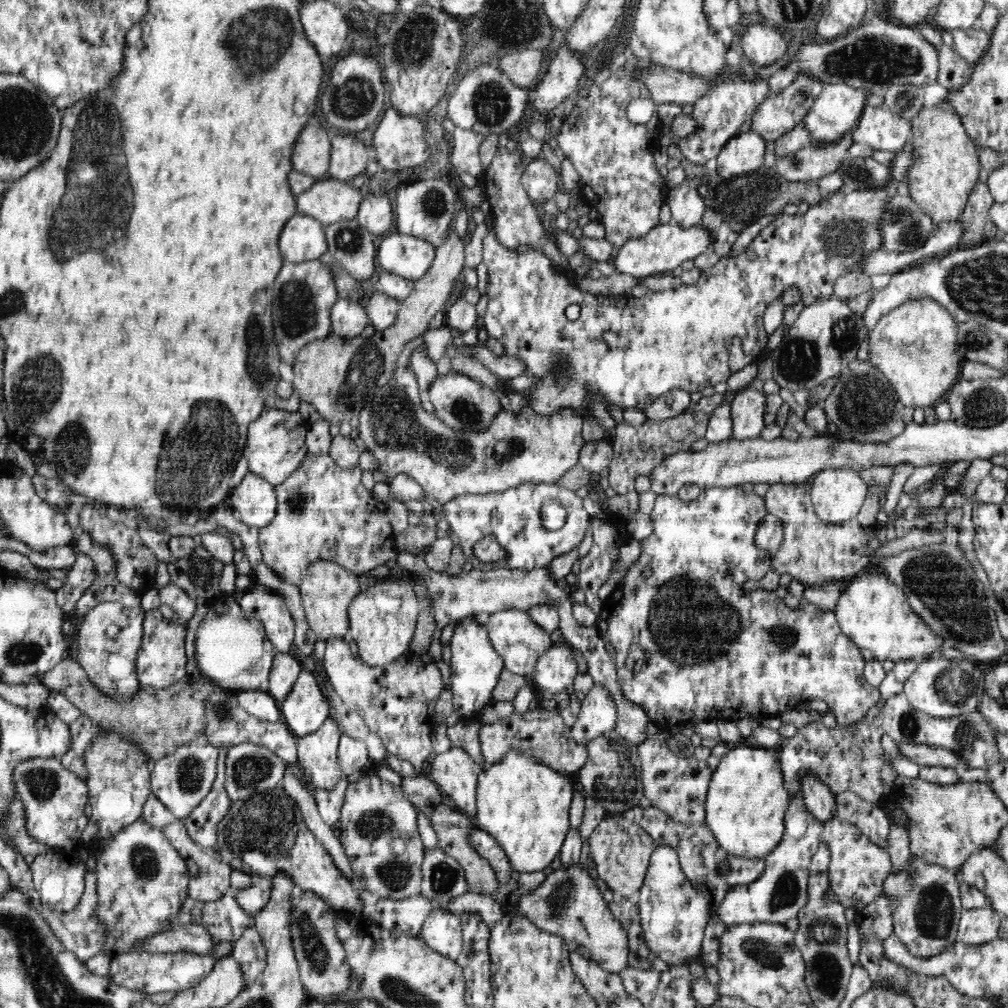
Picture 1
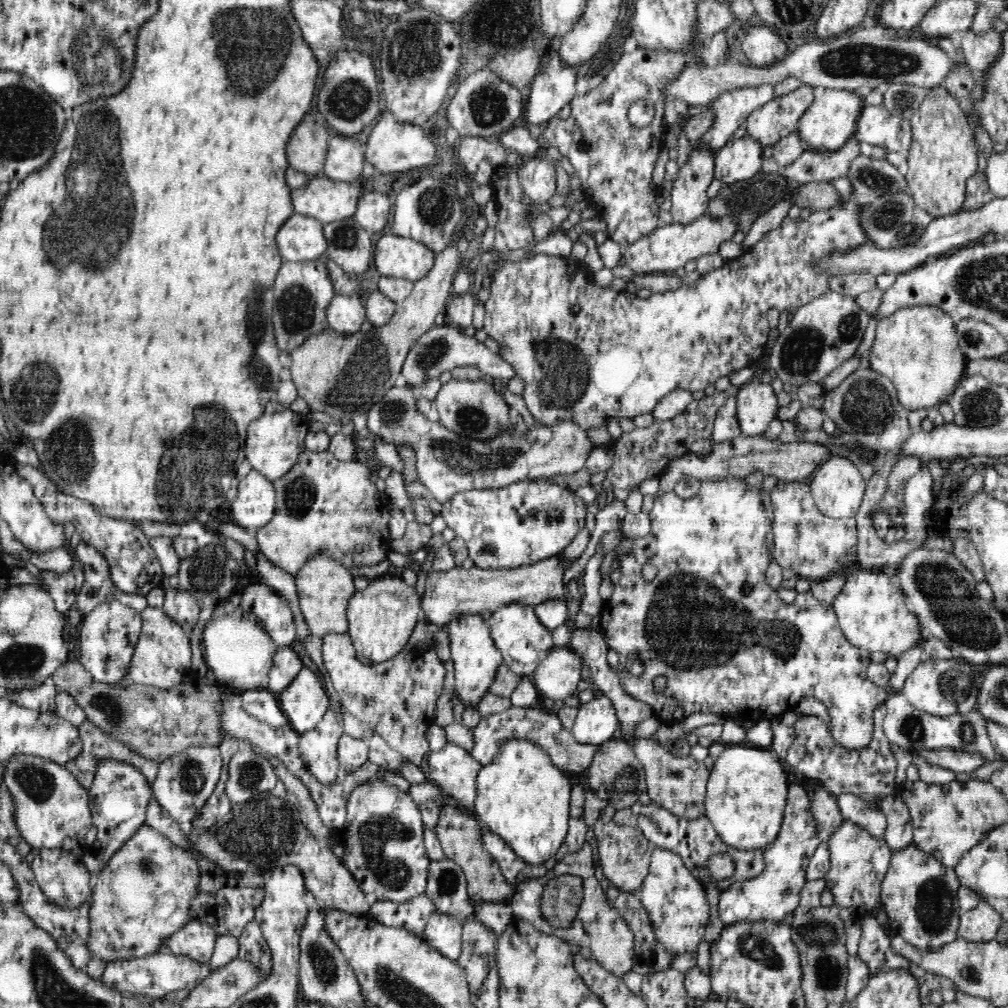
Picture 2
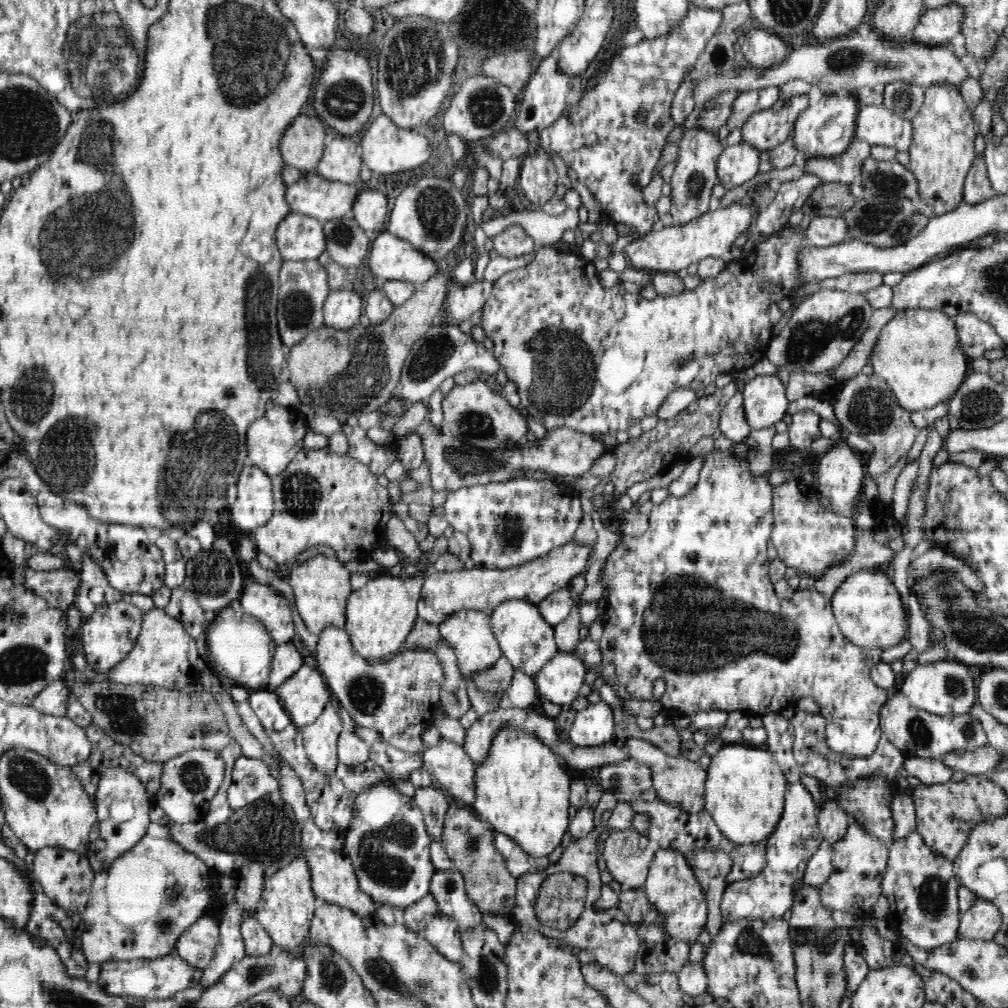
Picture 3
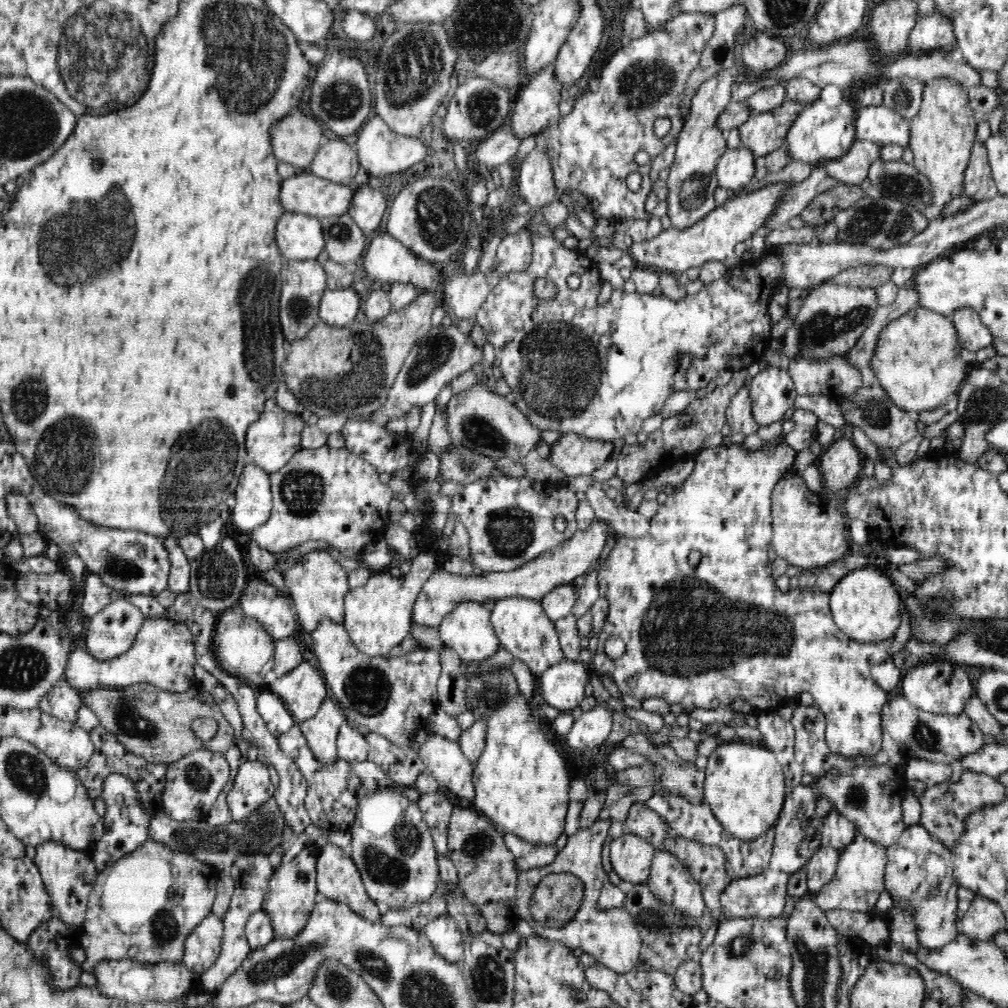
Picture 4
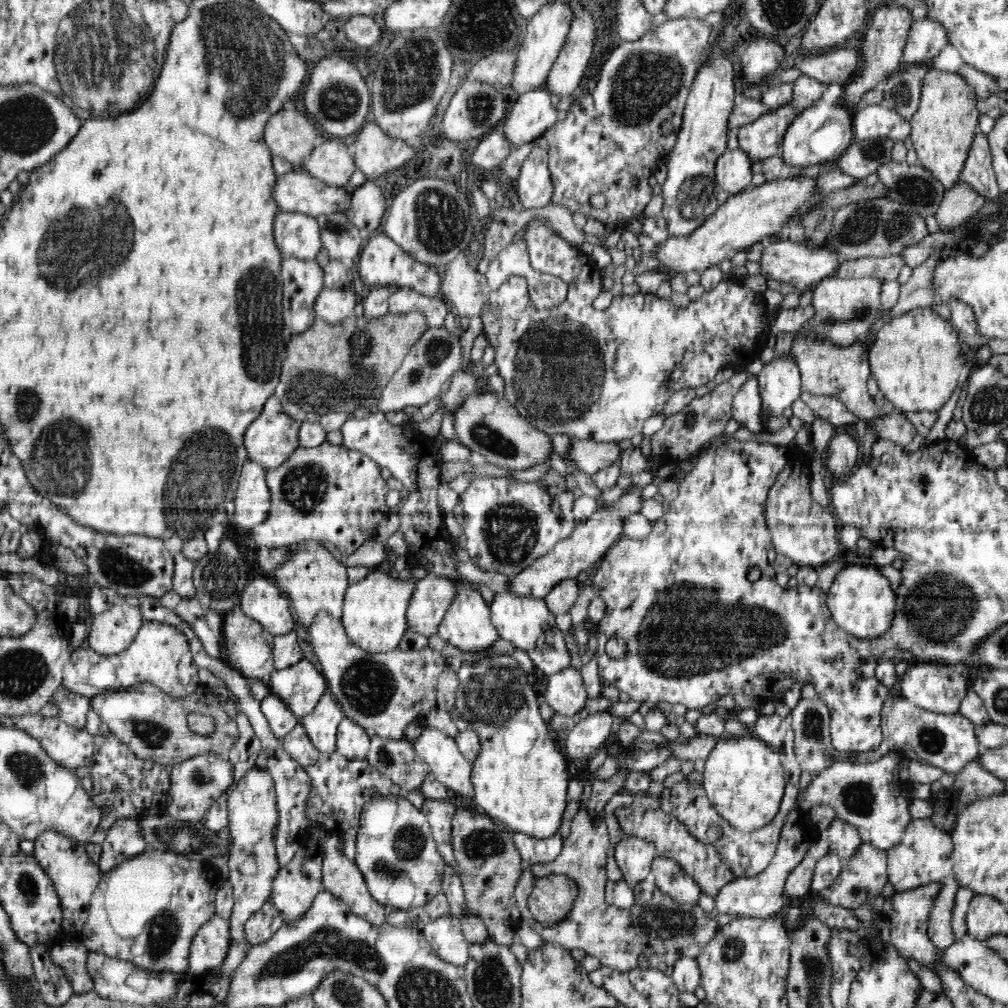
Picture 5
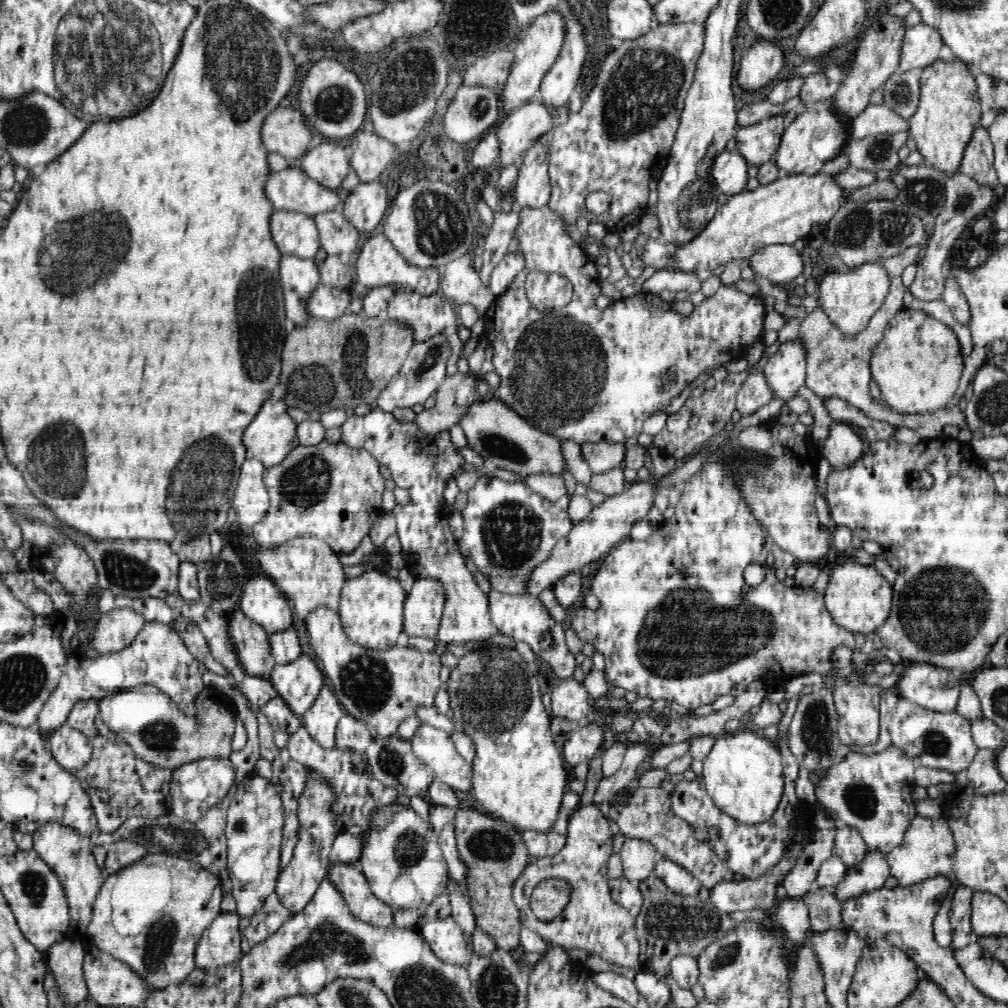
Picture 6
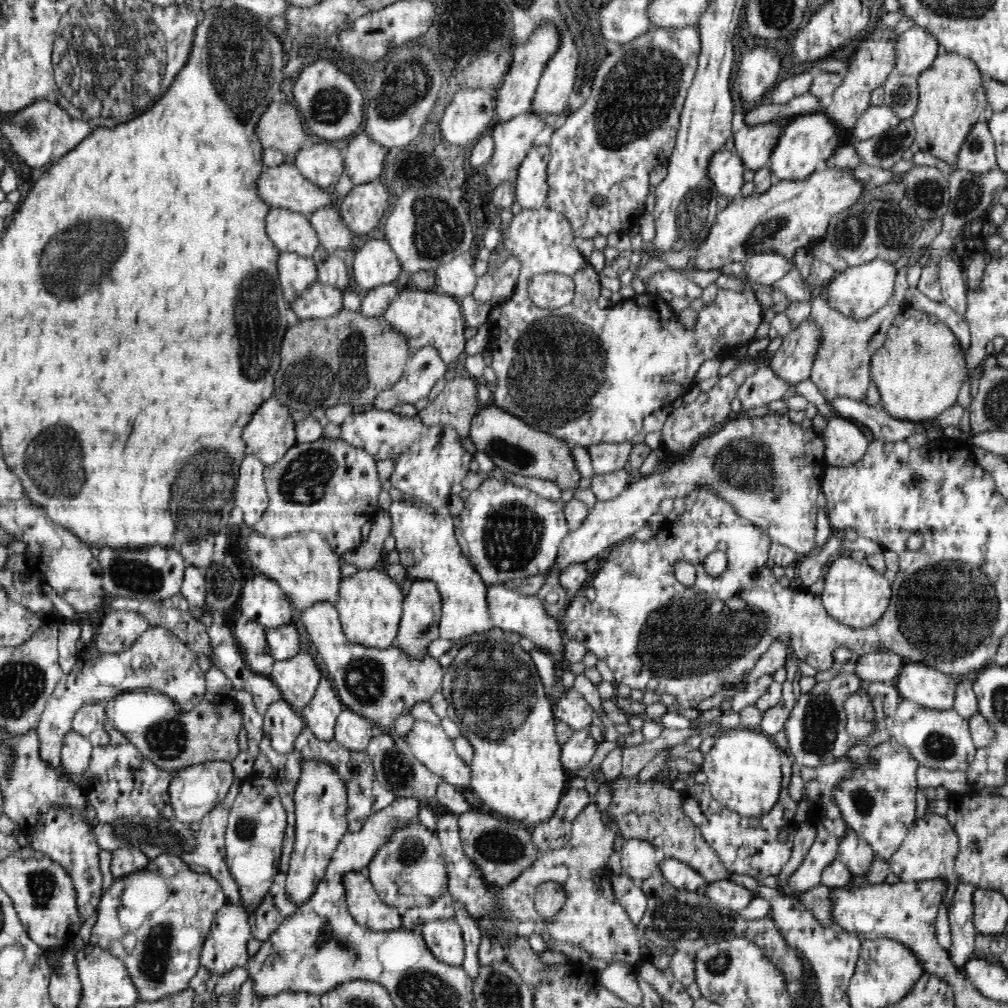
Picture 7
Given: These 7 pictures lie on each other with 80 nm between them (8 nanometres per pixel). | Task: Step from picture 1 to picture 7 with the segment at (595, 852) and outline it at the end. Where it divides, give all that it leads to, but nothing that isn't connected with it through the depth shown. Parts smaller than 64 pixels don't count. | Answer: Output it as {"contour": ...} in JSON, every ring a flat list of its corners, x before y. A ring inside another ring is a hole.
{"contour":[[626,840,621,858,623,873,639,883,650,878,659,869,656,848,644,840]]}

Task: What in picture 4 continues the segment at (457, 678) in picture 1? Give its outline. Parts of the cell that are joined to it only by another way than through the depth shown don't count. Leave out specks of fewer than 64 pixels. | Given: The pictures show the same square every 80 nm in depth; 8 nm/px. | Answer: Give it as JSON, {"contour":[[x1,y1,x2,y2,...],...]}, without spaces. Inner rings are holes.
{"contour":[[476,599,463,600,454,606,454,610,447,614,439,624,439,636,445,647,451,648,460,657,461,662,468,664,474,660,486,660,497,654,500,642,491,625,491,612,483,603]]}

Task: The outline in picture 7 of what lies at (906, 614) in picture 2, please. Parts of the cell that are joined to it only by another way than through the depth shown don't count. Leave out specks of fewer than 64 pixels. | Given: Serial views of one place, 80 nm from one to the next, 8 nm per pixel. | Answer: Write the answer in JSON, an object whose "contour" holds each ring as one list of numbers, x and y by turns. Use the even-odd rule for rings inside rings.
{"contour":[[836,556,828,568,820,595,825,610,832,618,848,626,866,628,874,626,874,622,886,612,891,600,891,582,865,561]]}

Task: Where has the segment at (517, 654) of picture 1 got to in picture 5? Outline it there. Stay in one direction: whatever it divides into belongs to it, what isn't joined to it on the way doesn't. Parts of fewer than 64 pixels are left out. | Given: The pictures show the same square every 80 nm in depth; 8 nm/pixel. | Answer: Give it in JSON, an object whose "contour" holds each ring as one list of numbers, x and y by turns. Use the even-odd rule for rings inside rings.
{"contour":[[503,591,495,593,489,606,491,621,498,631,499,638,512,644,515,649,526,652,532,659,538,674,551,675,561,672,562,669,570,668,570,650,566,647,563,632,557,628,555,616,548,610,544,599]]}

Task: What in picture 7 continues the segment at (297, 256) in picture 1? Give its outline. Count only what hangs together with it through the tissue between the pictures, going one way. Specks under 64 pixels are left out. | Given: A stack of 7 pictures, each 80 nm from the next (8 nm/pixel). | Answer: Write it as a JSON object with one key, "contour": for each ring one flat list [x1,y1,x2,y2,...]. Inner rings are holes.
{"contour":[[271,208,266,214,266,232,279,252,313,256,319,238,307,215,292,210]]}

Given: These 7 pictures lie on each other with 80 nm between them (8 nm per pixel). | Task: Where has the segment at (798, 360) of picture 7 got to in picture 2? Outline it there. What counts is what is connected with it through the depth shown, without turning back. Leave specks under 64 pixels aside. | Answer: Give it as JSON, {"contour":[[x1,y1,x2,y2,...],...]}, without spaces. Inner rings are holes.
{"contour":[[748,382,737,393,738,423,743,437,762,435,781,412,770,382]]}

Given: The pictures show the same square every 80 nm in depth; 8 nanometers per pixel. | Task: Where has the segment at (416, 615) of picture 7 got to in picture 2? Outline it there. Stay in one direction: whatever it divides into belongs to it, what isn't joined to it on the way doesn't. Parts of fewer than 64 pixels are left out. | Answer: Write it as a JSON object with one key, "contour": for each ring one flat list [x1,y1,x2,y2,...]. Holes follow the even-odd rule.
{"contour":[[559,553,530,566,518,568,481,569,474,566,466,570,455,566,447,571,429,569,426,572,425,593,419,603,421,614,430,623,442,628,460,614,492,613,500,606,506,606,507,603,512,602,535,607,548,600,563,598,570,590,562,583,562,575,568,569,568,566,565,566,566,563]]}

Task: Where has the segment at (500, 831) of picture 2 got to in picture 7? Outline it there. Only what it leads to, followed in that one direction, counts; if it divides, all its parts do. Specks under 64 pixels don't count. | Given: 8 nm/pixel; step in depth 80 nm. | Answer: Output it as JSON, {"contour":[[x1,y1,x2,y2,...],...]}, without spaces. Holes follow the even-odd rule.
{"contour":[[510,632,510,634,516,636,516,642,492,641,487,639,485,642,478,640,478,642,472,642,472,644,467,645,466,648,461,648,461,650,458,651,458,654,456,654,452,664,447,668,447,671,443,671,444,678,442,680,440,692,447,702,448,717,452,722,457,724,461,735,466,737,473,746,473,758,470,762,470,785,472,790,482,799,482,809,497,813,499,816,507,817,512,821,521,822,526,826,535,827,538,824,542,824,542,822,546,822,546,820,550,820,550,818,554,816,560,799,565,793,566,774,564,773,564,767,562,767,562,763,560,762,561,746,558,745,556,732,554,731,554,725,556,724,556,718,553,711,554,702,551,702,544,693,544,687,542,687,542,682,540,682,539,674,536,674,536,665,532,660,531,654,520,647,520,634,516,634,516,632]]}

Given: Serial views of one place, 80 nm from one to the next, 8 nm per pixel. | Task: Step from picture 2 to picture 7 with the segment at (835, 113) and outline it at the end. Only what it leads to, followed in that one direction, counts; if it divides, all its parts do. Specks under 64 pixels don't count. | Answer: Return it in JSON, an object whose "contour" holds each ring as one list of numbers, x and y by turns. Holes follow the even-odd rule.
{"contour":[[824,109,817,112,806,113,791,118,783,126,780,138,769,156,767,166,779,181,799,181,818,170,819,167,828,165,832,160,835,150,842,145,838,129,826,116]]}

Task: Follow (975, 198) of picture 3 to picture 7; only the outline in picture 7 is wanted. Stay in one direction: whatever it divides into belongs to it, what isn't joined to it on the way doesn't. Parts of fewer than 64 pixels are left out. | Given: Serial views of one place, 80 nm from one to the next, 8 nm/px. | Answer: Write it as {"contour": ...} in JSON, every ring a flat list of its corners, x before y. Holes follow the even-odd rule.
{"contour":[[982,117,966,136,958,152,956,168,984,174,996,166,995,142,989,131,989,123]]}

